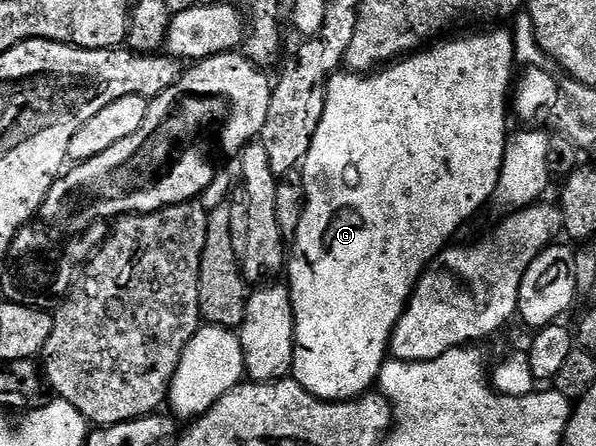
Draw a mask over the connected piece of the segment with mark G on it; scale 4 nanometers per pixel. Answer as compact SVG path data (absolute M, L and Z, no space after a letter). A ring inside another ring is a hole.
M492 27L489 33L472 33L469 37L456 37L453 41L441 40L441 45L421 48L419 51L367 75L351 71L337 71L328 78L328 94L310 151L302 162L304 210L298 232L290 241L290 256L286 261L286 284L292 296L294 315L294 359L291 380L301 385L307 393L323 401L354 401L364 396L377 384L380 369L392 341L392 332L398 323L416 283L428 262L448 248L452 237L484 204L495 198L498 179L502 171L504 148L510 136L510 90L514 85L512 65L517 64L516 46L504 27Z

